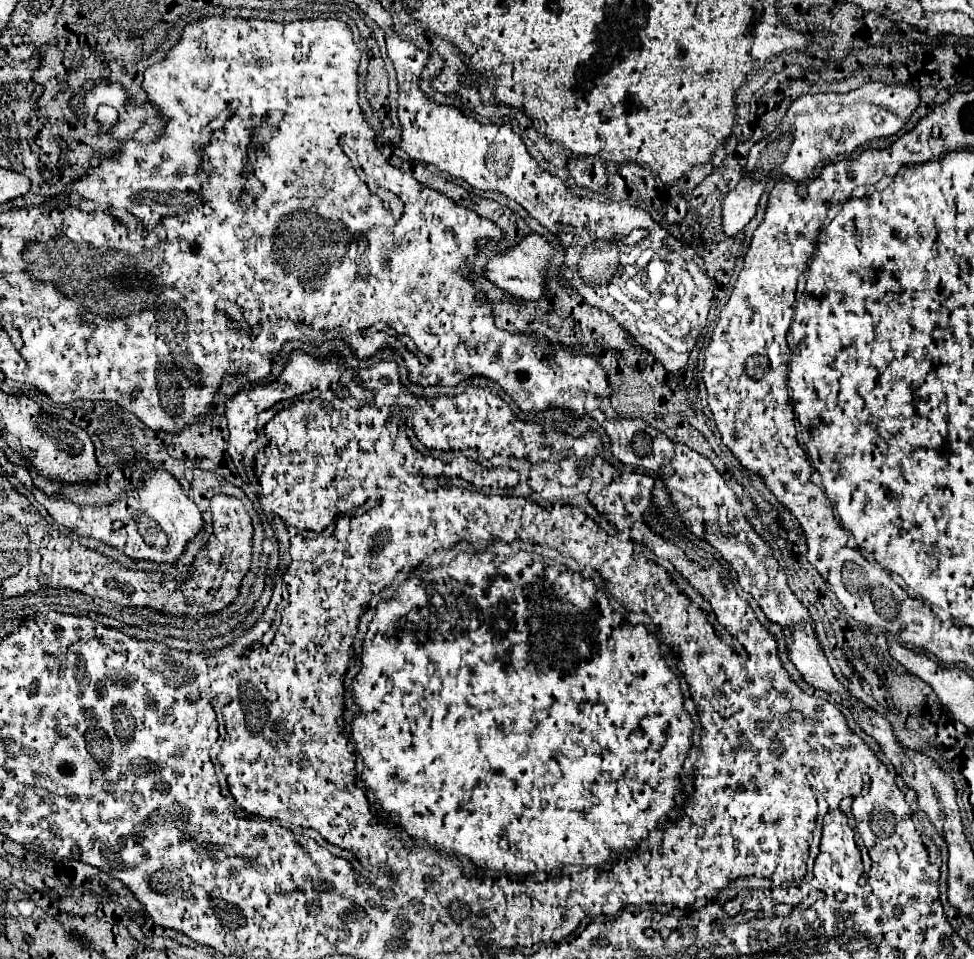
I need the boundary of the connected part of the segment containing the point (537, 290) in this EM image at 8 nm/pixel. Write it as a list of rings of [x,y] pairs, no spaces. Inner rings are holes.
[[[529,232],[519,244],[515,244],[507,252],[491,256],[483,272],[485,272],[485,278],[493,282],[497,288],[523,300],[539,300],[545,294],[545,266],[553,256],[553,252],[555,252],[553,246],[543,236]]]

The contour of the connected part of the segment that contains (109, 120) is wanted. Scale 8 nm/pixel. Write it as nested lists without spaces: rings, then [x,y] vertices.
[[[113,108],[99,110],[99,112],[97,112],[97,120],[101,122],[103,128],[111,128],[111,126],[115,126],[115,122],[117,122],[117,112],[115,112]]]

